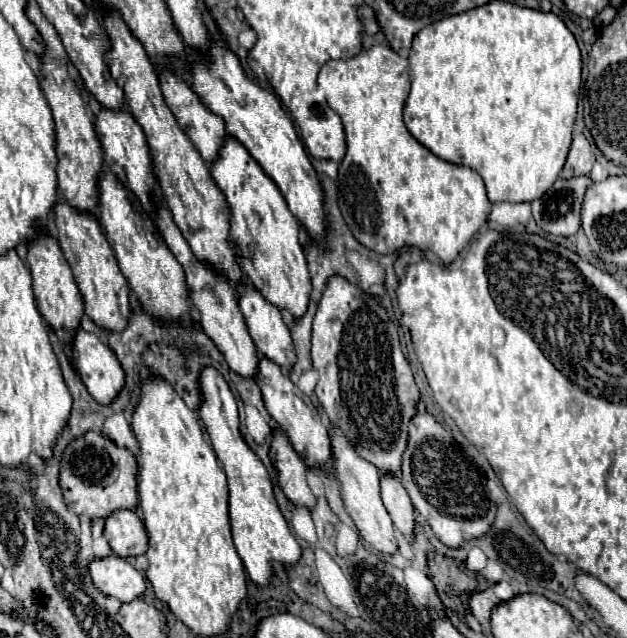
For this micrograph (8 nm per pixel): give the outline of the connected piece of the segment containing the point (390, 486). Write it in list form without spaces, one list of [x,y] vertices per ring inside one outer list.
[[[380,474],[380,490],[382,490],[382,502],[388,514],[392,516],[396,530],[404,536],[406,542],[412,542],[416,514],[400,478],[396,478],[394,474]]]

